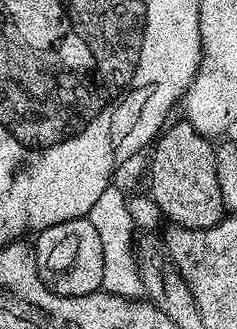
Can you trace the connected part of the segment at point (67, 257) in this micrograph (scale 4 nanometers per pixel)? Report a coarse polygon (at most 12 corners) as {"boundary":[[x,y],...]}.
{"boundary":[[87,217],[41,231],[33,243],[52,292],[102,289],[104,253]]}

